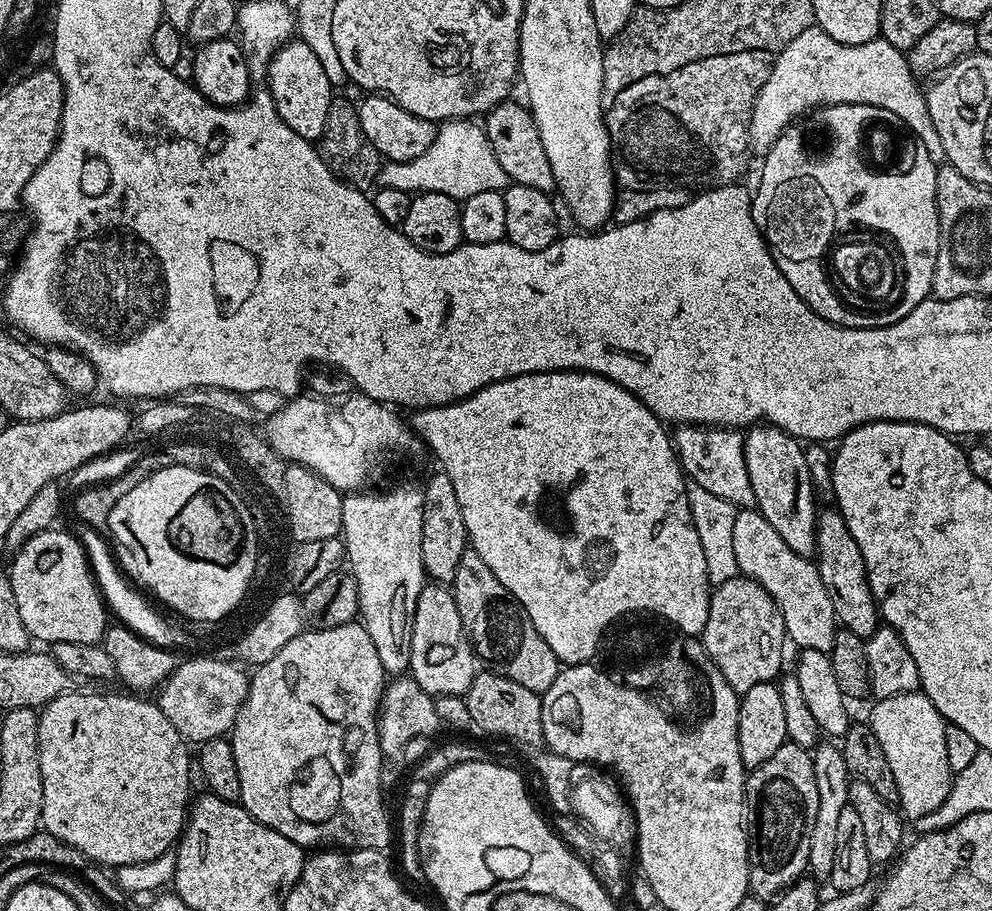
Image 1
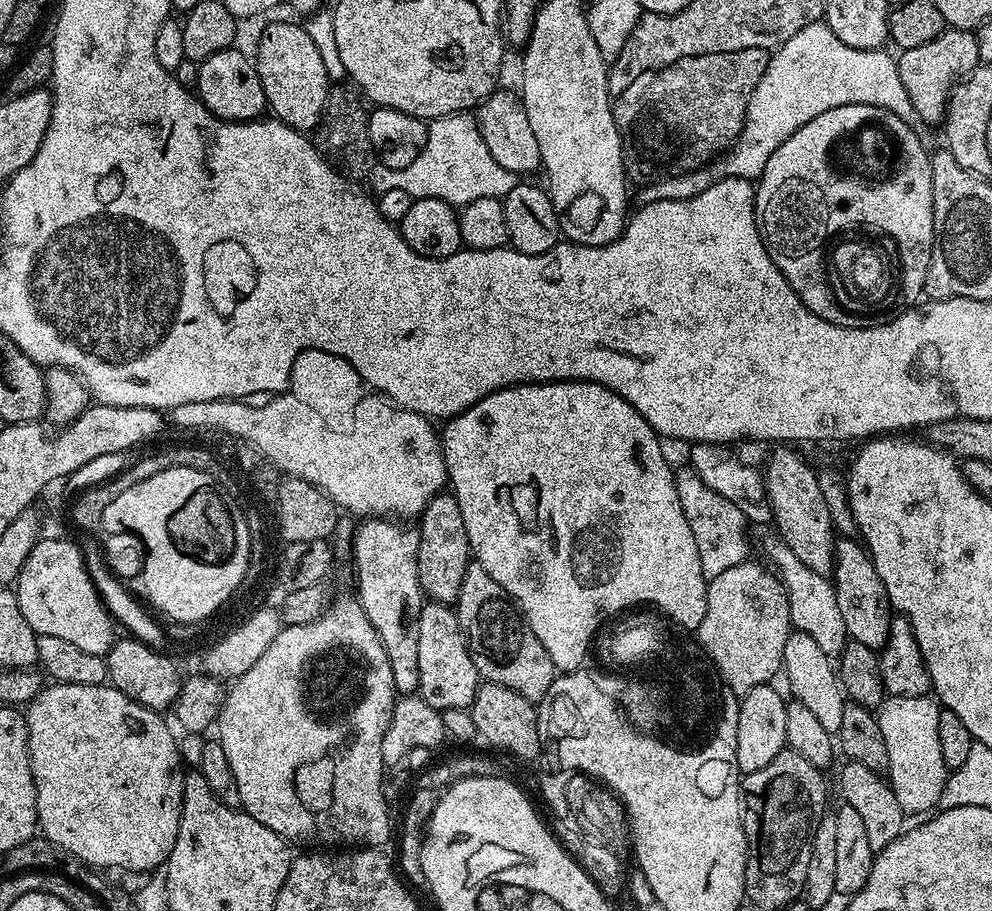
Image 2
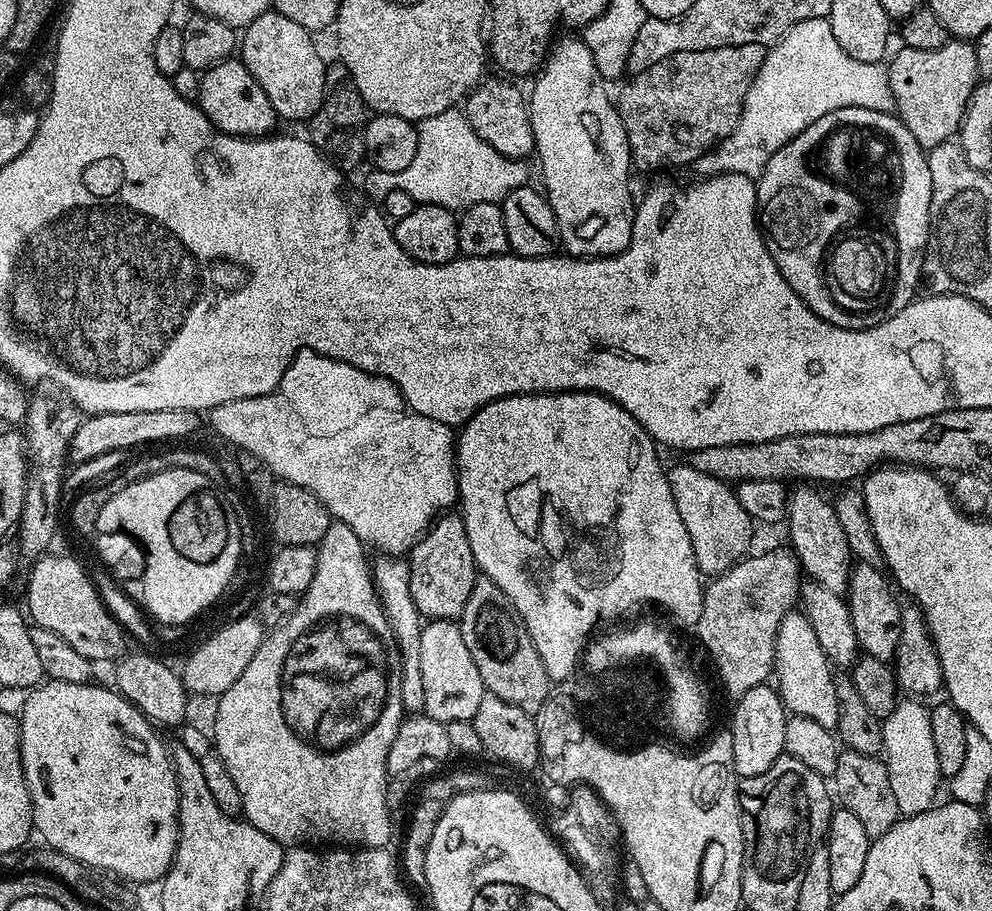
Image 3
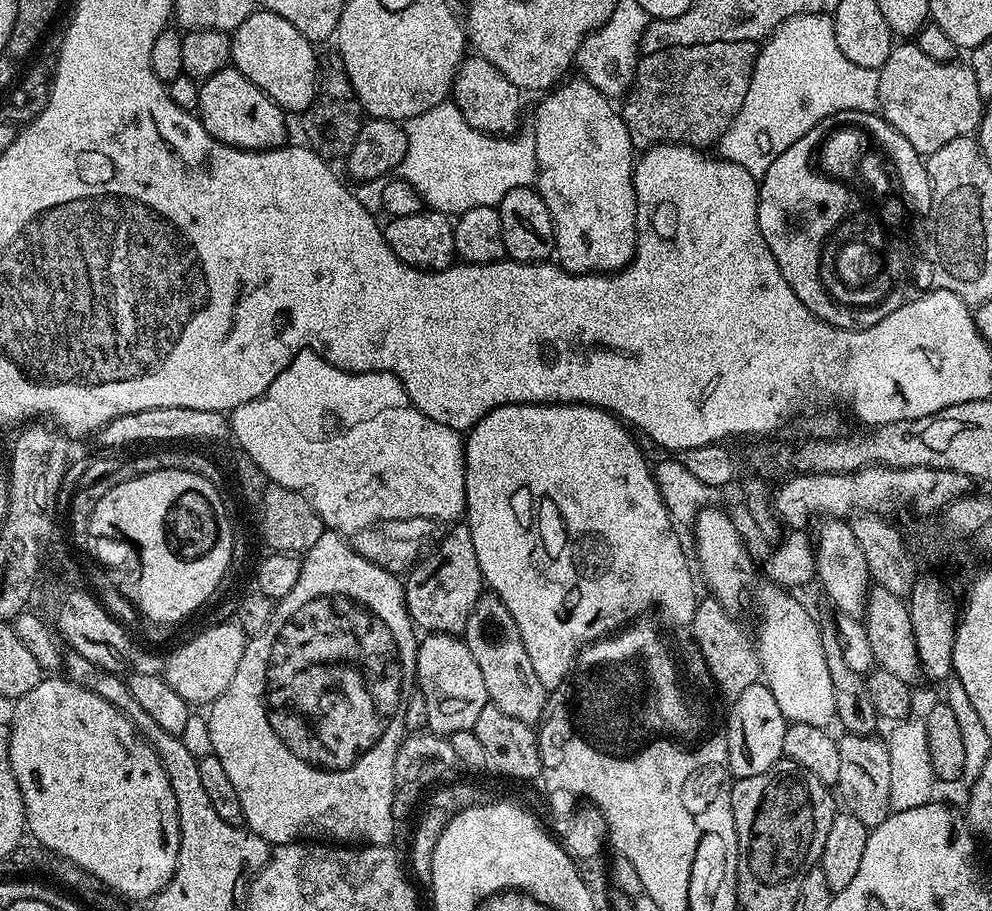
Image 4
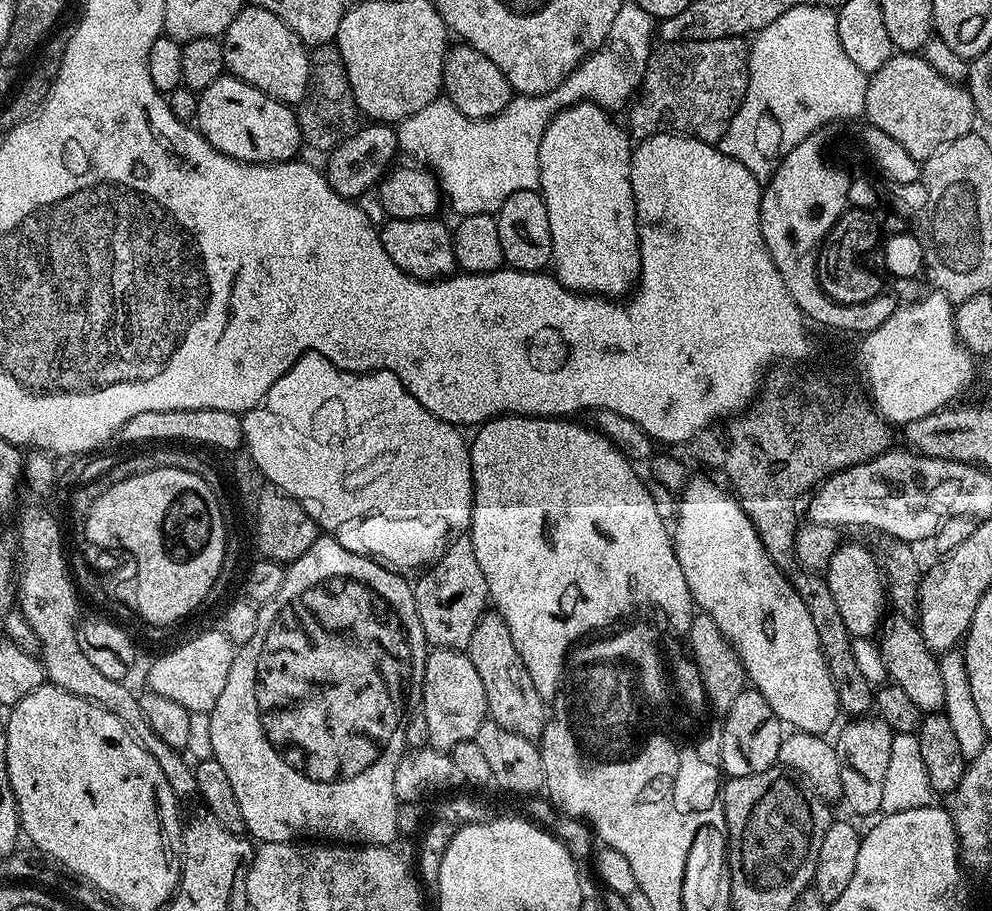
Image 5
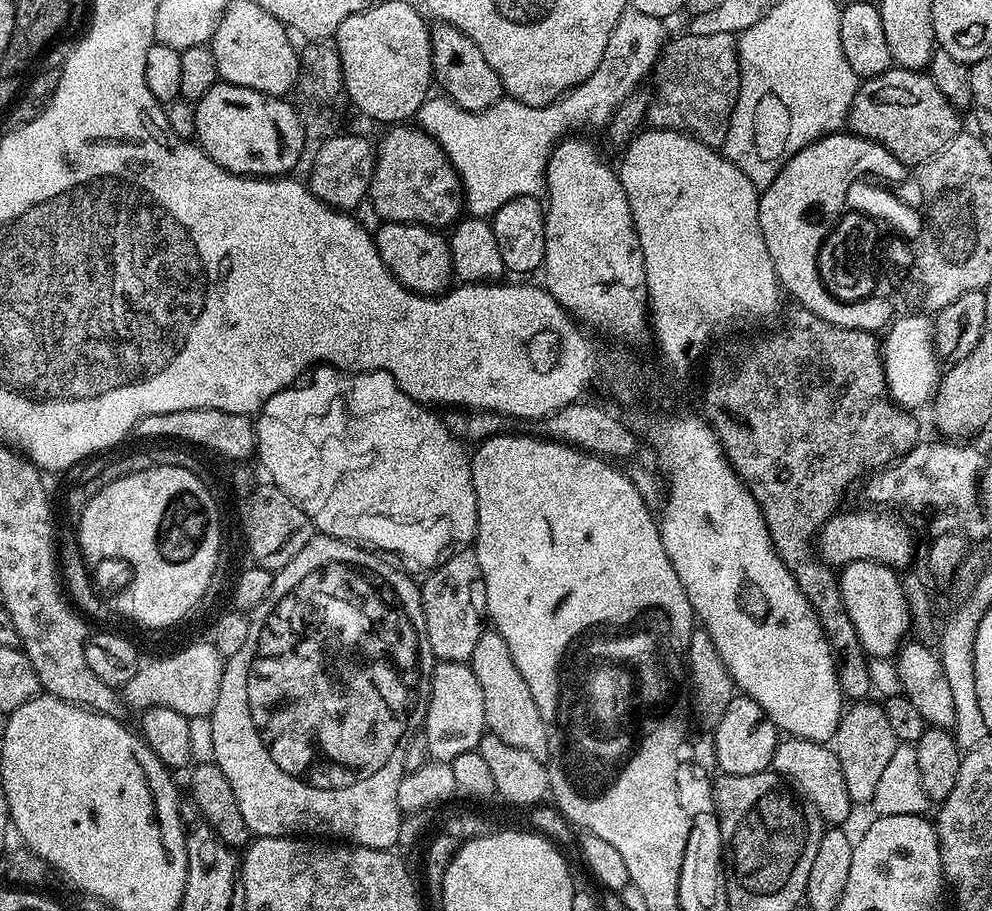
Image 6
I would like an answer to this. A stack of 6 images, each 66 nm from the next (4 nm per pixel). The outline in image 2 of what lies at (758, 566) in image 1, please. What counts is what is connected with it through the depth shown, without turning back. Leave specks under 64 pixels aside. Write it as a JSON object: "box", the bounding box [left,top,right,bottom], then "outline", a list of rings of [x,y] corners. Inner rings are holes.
{"box":[766,540,847,658],"outline":[[[781,540],[767,544],[766,556],[784,584],[793,627],[799,632],[808,633],[829,658],[837,657],[845,646],[847,632],[843,625],[842,614],[839,613],[838,600],[831,581],[818,574],[816,570],[811,570],[810,566],[803,565]]]}

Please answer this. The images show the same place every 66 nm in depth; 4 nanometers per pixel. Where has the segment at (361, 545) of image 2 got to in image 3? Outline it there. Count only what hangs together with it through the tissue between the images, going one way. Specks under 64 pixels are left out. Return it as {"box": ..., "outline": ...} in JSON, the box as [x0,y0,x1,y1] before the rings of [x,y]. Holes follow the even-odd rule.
{"box":[371,554,426,713],"outline":[[[380,554],[371,565],[372,581],[376,583],[384,611],[388,614],[388,622],[400,650],[400,677],[402,678],[402,706],[405,713],[423,713],[426,693],[422,690],[422,661],[418,659],[420,635],[424,629],[418,606],[414,606],[414,598],[410,598],[410,574],[407,559],[391,554]]]}

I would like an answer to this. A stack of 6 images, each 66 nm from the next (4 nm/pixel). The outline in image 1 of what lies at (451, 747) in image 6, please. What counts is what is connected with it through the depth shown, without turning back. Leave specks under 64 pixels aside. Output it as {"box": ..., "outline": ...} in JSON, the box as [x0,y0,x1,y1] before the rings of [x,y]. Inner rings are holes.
{"box":[408,582,478,698],"outline":[[[440,582],[425,583],[422,594],[418,594],[418,606],[414,610],[414,634],[410,638],[408,672],[412,679],[434,698],[464,696],[470,690],[477,671],[478,657],[468,640],[468,631],[462,626],[451,587]]]}

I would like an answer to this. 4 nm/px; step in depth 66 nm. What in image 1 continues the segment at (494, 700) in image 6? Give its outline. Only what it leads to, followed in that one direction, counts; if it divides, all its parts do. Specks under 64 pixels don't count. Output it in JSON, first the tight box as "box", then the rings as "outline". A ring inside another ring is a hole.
{"box":[450,551,562,694],"outline":[[[464,551],[450,587],[472,650],[483,663],[484,660],[488,663],[485,665],[491,671],[526,686],[526,690],[541,694],[554,686],[554,678],[558,678],[562,667],[560,659],[550,646],[546,646],[546,638],[534,630],[534,622],[530,622],[524,607],[513,598],[510,590],[506,590],[506,586],[502,586],[502,582],[498,582],[498,578],[494,578],[494,570],[490,570],[476,552]]]}

